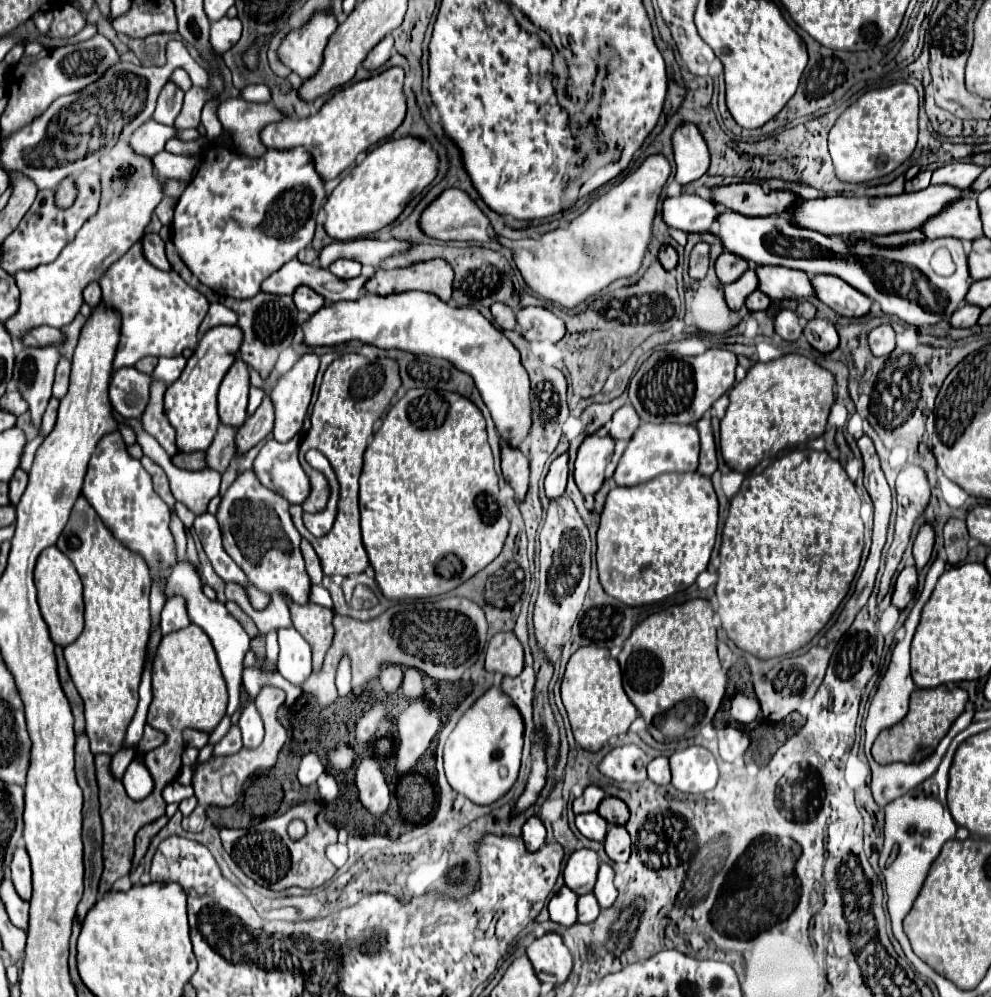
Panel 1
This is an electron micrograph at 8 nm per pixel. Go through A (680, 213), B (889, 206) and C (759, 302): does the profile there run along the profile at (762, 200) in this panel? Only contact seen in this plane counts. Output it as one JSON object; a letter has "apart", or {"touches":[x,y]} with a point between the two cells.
{"A":{"touches":[715,204]},"B":{"touches":[791,204]},"C":"apart"}

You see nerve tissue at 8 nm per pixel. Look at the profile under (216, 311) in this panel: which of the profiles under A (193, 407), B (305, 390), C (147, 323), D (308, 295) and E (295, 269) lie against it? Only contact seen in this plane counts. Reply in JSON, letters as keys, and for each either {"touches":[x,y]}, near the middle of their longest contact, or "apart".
{"A":{"touches":[217,326]},"B":"apart","C":{"touches":[202,321]},"D":"apart","E":"apart"}

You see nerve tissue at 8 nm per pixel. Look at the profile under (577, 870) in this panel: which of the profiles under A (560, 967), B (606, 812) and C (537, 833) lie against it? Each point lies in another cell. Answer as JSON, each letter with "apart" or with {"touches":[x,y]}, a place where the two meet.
{"A":"apart","B":"apart","C":"apart"}

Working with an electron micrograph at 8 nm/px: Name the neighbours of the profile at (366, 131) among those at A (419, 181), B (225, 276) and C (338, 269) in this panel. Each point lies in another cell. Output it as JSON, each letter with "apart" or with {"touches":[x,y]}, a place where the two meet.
{"A":{"touches":[379,142]},"B":{"touches":[310,154]},"C":"apart"}

